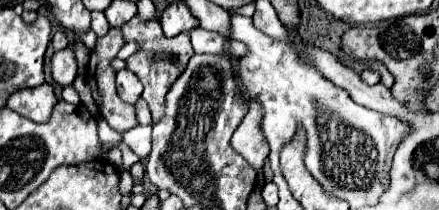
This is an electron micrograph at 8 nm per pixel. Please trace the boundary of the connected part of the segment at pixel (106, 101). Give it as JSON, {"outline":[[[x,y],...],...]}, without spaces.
{"outline":[[[110,28],[106,36],[98,38],[96,40],[96,46],[90,54],[90,64],[88,64],[88,72],[90,74],[90,82],[92,82],[92,96],[96,100],[96,106],[98,106],[98,112],[102,114],[102,118],[118,132],[124,132],[124,130],[130,130],[138,124],[136,120],[136,114],[134,114],[134,106],[124,102],[118,92],[116,92],[116,84],[114,84],[114,78],[116,78],[116,70],[112,68],[112,60],[116,58],[116,54],[120,52],[120,48],[124,46],[124,38],[122,38],[122,32],[120,28]]]}

